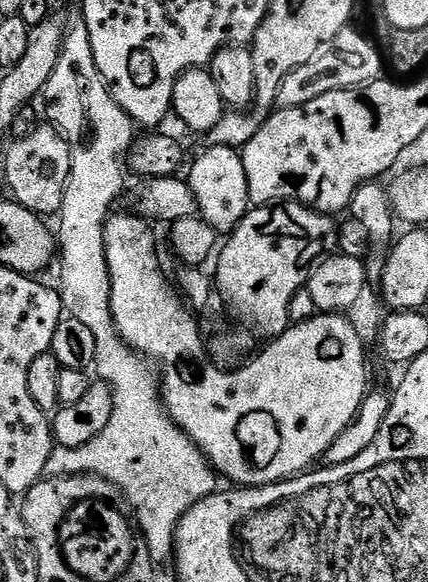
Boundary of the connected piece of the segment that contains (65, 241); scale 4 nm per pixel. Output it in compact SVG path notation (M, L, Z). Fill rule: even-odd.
M77 18L77 20L69 20L65 30L65 41L63 42L63 48L61 50L61 57L59 62L55 62L55 71L51 73L51 78L47 78L47 86L41 91L40 99L45 100L45 116L50 125L56 128L61 133L62 138L67 142L67 146L71 150L71 174L69 175L69 181L67 182L67 190L63 194L63 206L59 213L59 219L61 219L61 225L55 228L55 236L59 241L59 264L61 260L61 284L59 283L59 291L61 294L61 303L64 311L68 315L74 316L79 322L83 322L83 326L88 326L91 330L92 336L95 338L95 372L98 372L100 379L104 383L109 385L110 390L113 391L113 409L111 410L111 422L107 422L107 426L103 426L103 431L99 434L95 434L95 438L91 438L91 442L87 442L83 446L78 448L63 448L60 446L54 447L51 458L47 458L47 466L45 467L46 473L50 477L54 476L98 476L104 480L110 480L112 484L117 486L119 491L125 493L126 501L135 513L135 523L141 530L141 535L145 537L145 545L149 548L149 556L154 562L161 562L161 560L169 560L173 555L173 540L177 537L177 524L183 518L183 514L187 514L187 510L191 510L191 506L195 506L203 498L213 495L219 488L219 477L213 470L212 464L209 463L209 459L197 449L197 443L191 439L191 437L181 429L181 427L169 417L169 413L165 410L165 405L161 399L161 389L159 387L159 376L156 371L151 367L150 361L146 359L140 352L134 352L125 340L117 332L116 326L113 324L113 315L111 314L111 278L109 277L109 267L107 266L107 250L105 249L105 221L109 219L111 215L111 209L113 200L117 200L121 196L121 191L125 188L125 176L127 177L127 164L123 157L126 157L130 148L135 143L135 125L129 115L118 106L115 102L115 98L111 98L109 93L109 87L103 82L103 78L99 74L99 70L95 66L95 58L93 57L93 51L91 50L91 38L89 37L89 31L85 25L84 19Z

